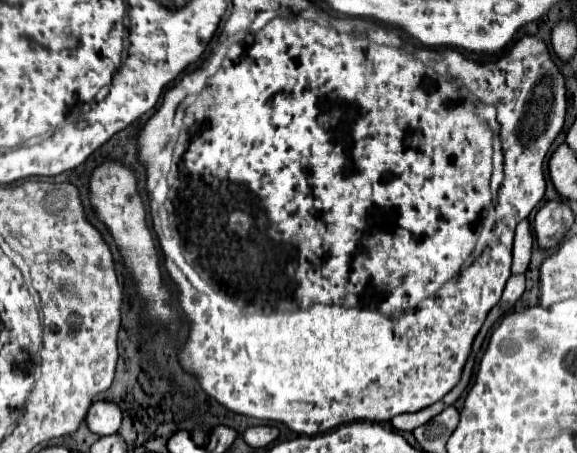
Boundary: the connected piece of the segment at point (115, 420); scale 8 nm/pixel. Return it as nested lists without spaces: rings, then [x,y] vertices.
[[[98,399],[90,405],[86,423],[88,423],[90,431],[94,431],[96,435],[112,435],[112,433],[118,433],[118,429],[120,429],[122,411],[116,403]]]

